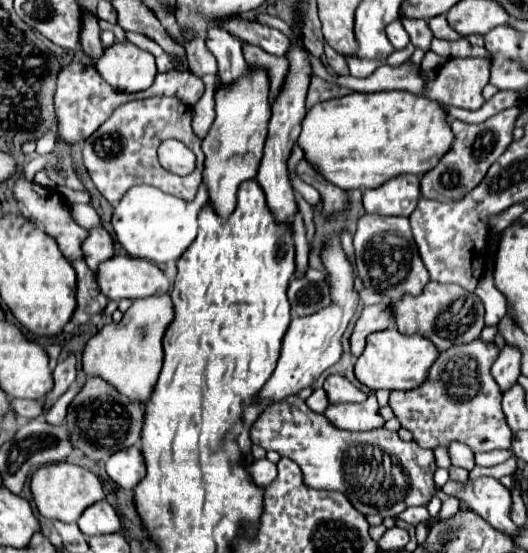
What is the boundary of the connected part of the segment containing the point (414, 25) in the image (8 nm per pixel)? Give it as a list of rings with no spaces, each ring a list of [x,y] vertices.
[[[403,18],[401,22],[403,22],[403,26],[405,26],[405,30],[407,30],[409,38],[411,38],[411,44],[415,48],[421,48],[421,50],[427,52],[429,44],[433,40],[433,34],[431,34],[427,22],[425,20],[407,20],[407,18]]]

